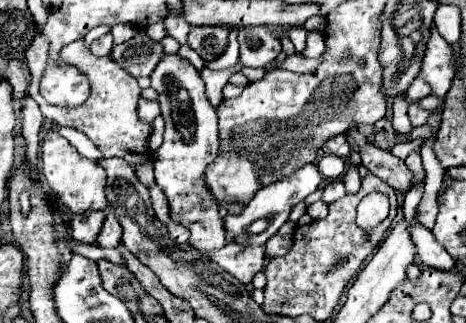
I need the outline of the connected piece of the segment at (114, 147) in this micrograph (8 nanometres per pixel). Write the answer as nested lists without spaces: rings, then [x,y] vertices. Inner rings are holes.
[[[41,34],[33,40],[29,46],[29,70],[31,70],[31,84],[29,84],[29,94],[35,98],[35,102],[41,108],[41,114],[49,120],[53,120],[59,126],[71,126],[75,130],[81,130],[101,152],[103,158],[123,158],[133,170],[137,166],[143,166],[151,160],[151,150],[149,150],[149,138],[153,132],[153,126],[149,122],[143,122],[137,114],[137,102],[141,88],[137,80],[127,74],[121,66],[117,66],[111,58],[99,58],[89,52],[89,48],[83,44],[83,40],[73,42],[61,50],[61,60],[65,64],[75,66],[81,70],[89,84],[91,84],[91,94],[89,98],[77,106],[77,108],[57,108],[45,102],[45,98],[39,92],[39,80],[43,78],[45,64],[47,64],[47,52],[49,52],[49,42],[41,38]]]

